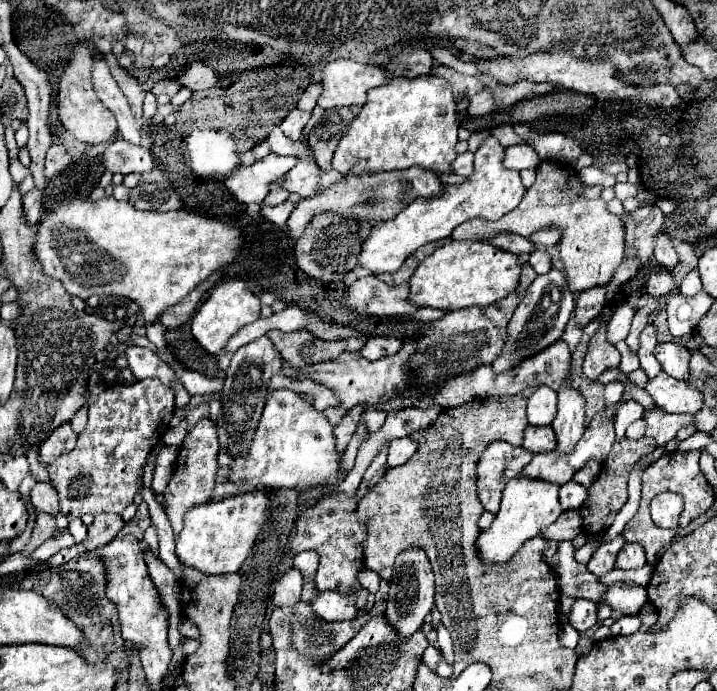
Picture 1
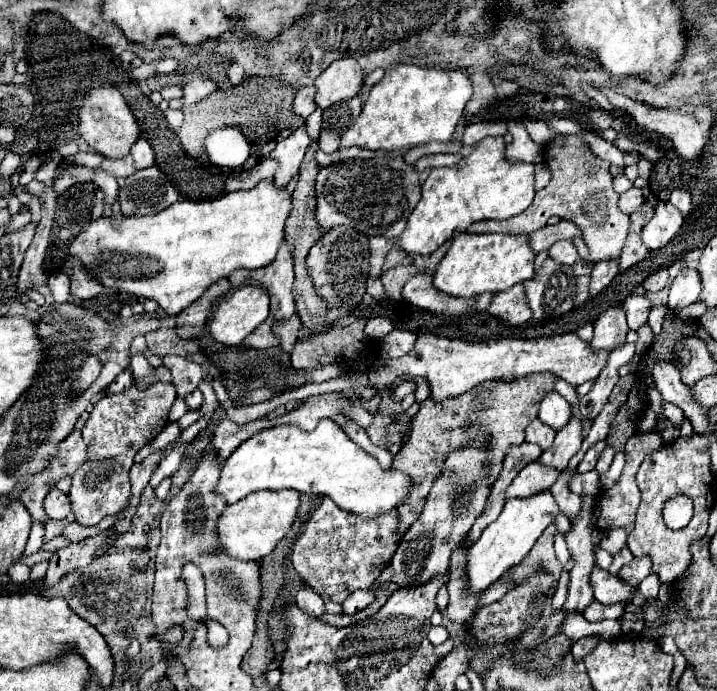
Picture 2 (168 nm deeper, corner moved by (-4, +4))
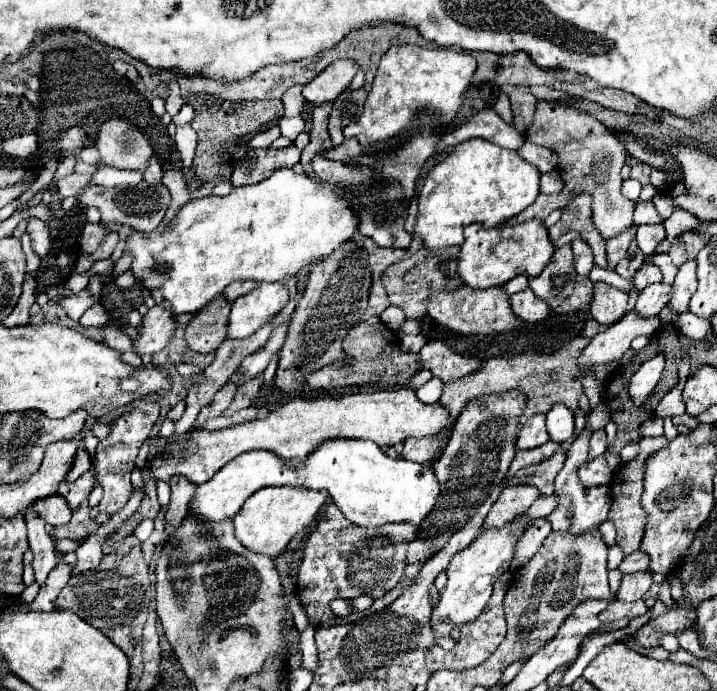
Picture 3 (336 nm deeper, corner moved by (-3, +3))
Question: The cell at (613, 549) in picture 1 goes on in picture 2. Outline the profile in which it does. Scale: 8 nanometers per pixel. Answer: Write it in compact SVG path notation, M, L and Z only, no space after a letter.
M622 548L618 554L614 554L614 560L612 560L612 564L610 564L610 568L608 568L608 572L610 574L618 574L618 570L620 570L620 566L624 566L624 564L628 564L628 562L632 562L632 552L628 550L628 548Z

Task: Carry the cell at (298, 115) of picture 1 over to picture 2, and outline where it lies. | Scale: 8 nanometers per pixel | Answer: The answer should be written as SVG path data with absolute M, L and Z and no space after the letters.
M298 126L290 132L290 136L286 140L280 140L276 144L276 148L272 150L270 158L278 160L278 172L276 172L276 188L286 188L286 184L298 176L298 168L300 162L310 146L310 136L306 132L306 126Z

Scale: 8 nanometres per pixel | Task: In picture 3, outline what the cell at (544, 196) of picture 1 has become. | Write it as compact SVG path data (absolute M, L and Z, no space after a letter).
M537 101L533 123L527 131L527 141L537 143L541 147L549 147L559 155L559 173L565 181L565 189L559 195L539 195L533 205L529 205L521 215L513 217L507 223L529 221L529 219L547 219L553 209L563 209L569 199L587 191L593 197L593 223L603 235L603 239L611 239L613 235L625 231L633 223L635 203L621 195L621 167L625 165L627 151L625 145L615 137L611 129L607 129L593 115L553 101Z

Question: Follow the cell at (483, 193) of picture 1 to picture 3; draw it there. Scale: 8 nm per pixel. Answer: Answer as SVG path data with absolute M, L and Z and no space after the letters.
M481 137L467 139L453 147L453 151L437 163L425 177L421 195L419 195L419 215L415 225L415 237L419 237L425 249L445 249L451 245L463 245L463 229L471 223L483 223L485 227L495 227L507 219L525 211L539 195L541 173L533 163L527 163L517 151L503 149Z

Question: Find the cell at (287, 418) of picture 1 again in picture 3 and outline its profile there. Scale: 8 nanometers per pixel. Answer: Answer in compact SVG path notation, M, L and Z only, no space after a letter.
M339 439L323 443L317 447L307 465L295 467L269 451L249 451L227 463L213 479L197 485L197 491L189 503L189 511L203 523L219 523L233 519L239 507L261 487L311 487L329 491L335 505L343 515L359 527L381 527L387 523L411 523L415 527L433 511L437 497L441 493L433 465L421 465L415 461L405 461L401 457L387 457L379 445L371 441Z

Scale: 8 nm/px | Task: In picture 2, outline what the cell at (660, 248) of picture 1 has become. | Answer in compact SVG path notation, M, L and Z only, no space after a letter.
M658 202L654 218L644 226L642 240L650 250L664 248L682 228L682 214L670 202Z

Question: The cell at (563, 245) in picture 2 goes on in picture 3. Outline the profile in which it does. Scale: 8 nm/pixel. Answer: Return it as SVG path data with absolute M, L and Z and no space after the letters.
M573 239L573 255L575 255L575 269L579 275L585 275L589 277L593 265L595 265L595 259L593 259L593 251L591 247L581 239Z

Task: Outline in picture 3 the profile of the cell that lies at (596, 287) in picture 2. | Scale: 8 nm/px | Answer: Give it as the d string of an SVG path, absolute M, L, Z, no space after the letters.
M637 225L629 227L627 231L611 237L607 241L607 259L609 259L609 267L607 269L613 269L613 265L617 265L617 261L623 259L623 255L627 253L631 241L635 239L635 231L637 231Z

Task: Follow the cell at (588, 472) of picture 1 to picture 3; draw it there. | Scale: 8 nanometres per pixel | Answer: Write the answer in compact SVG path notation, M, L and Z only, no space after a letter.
M597 429L591 435L591 443L589 443L589 459L595 459L599 455L603 455L607 451L607 441L605 441L605 429Z

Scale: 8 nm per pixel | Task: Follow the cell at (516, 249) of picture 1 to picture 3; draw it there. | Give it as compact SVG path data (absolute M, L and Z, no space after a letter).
M589 193L575 195L569 201L569 205L563 209L561 219L553 227L549 227L549 239L557 241L561 235L569 231L577 231L589 243L589 247L595 251L595 263L605 269L607 267L605 239L599 235L599 231L595 229L591 221L591 195Z

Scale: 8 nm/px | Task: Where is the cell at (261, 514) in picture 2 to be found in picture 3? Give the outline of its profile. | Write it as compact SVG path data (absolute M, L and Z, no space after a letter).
M307 487L263 489L259 493L251 495L251 499L247 499L247 503L243 505L243 511L239 511L239 515L233 519L235 537L249 551L277 557L299 531L303 531L305 527L309 527L313 523L313 519L317 517L323 503L327 503L327 499L329 499L327 491L315 491L315 489L307 489Z

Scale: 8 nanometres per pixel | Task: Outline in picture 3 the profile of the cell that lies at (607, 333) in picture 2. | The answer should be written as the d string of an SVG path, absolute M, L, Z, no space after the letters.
M595 283L593 285L593 299L591 299L591 315L599 323L615 323L625 315L627 309L627 293L607 285Z

